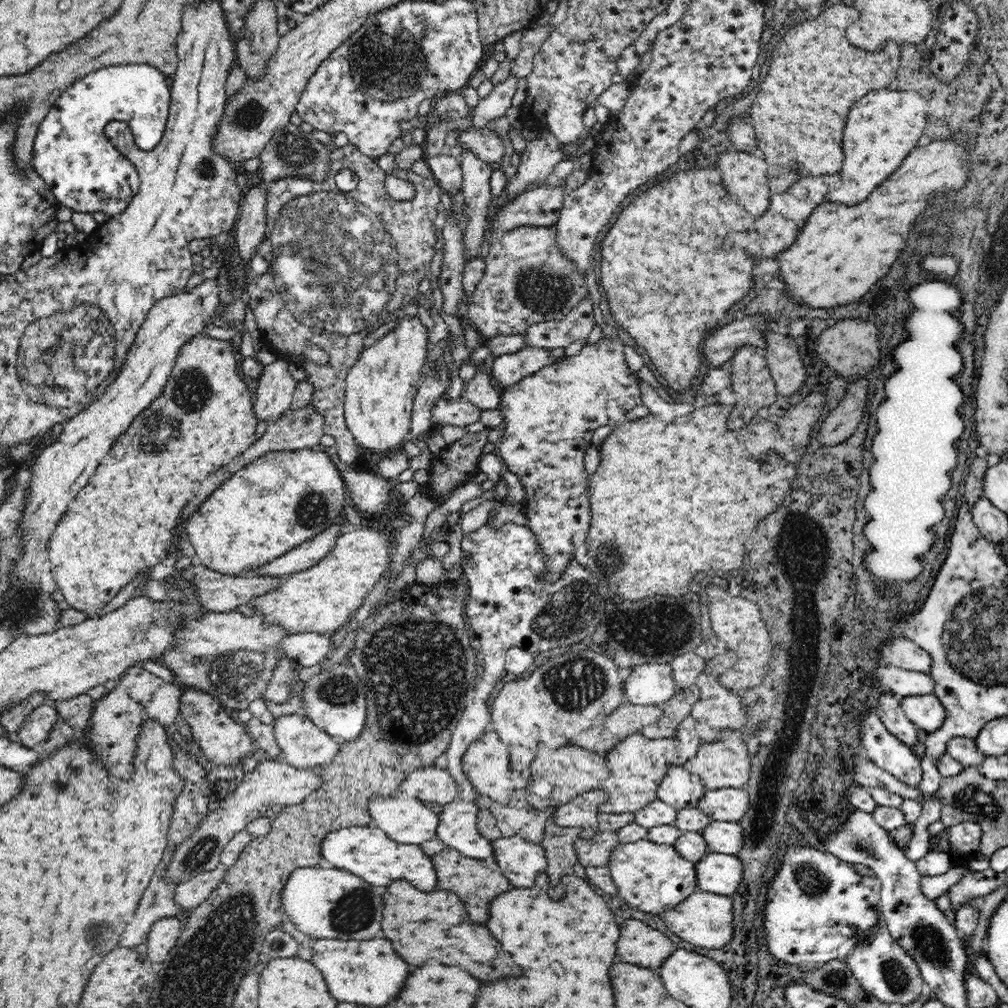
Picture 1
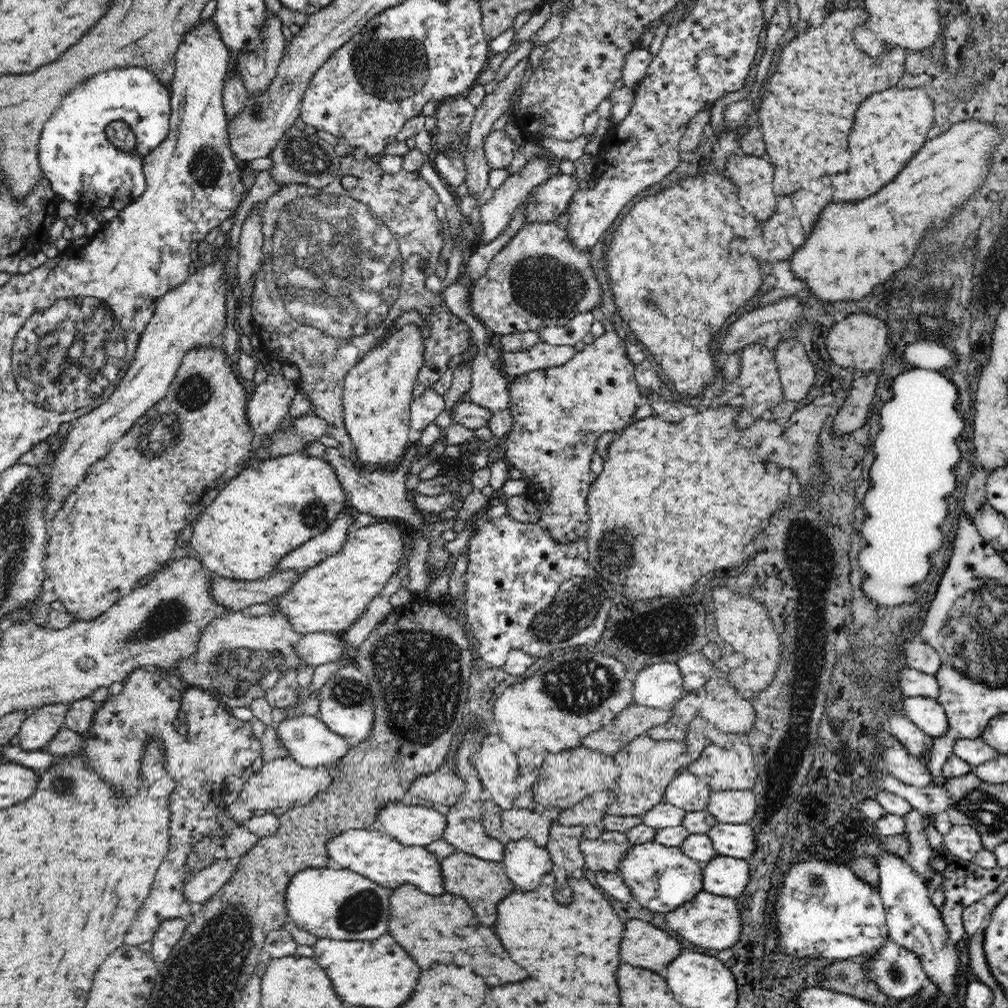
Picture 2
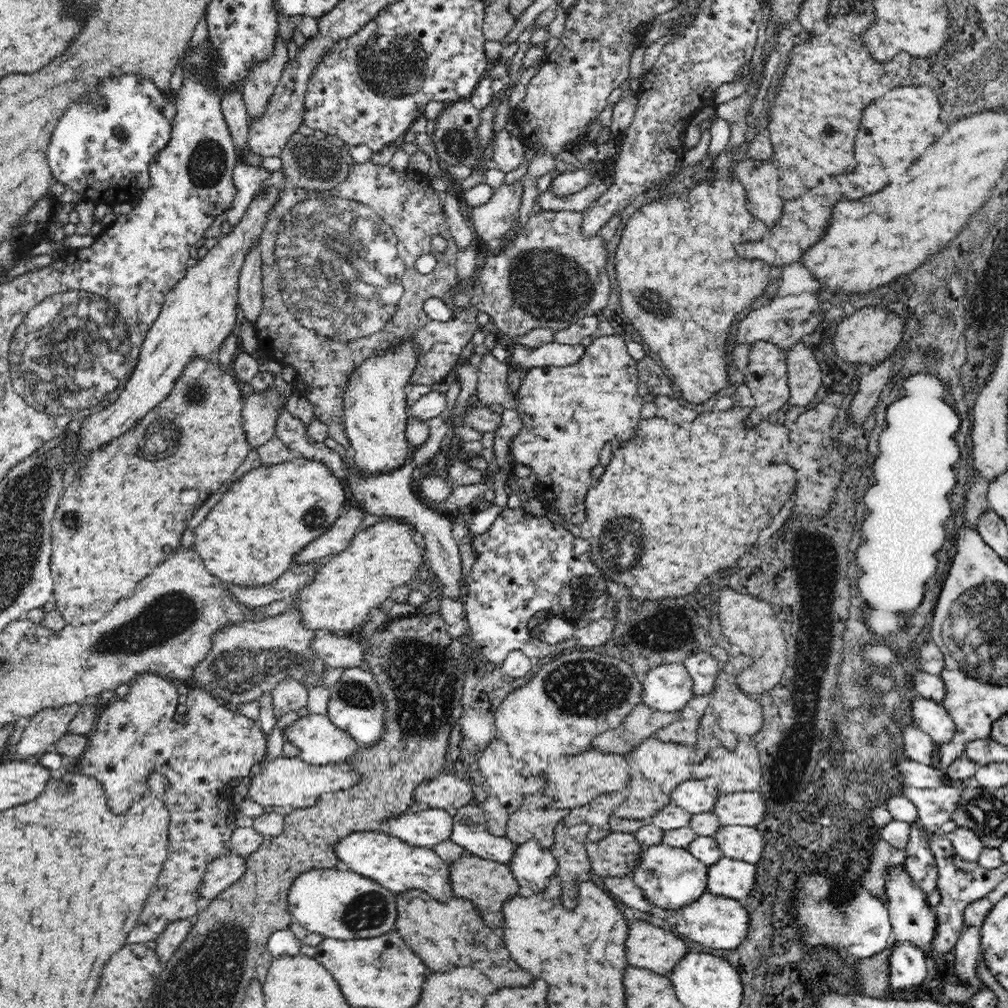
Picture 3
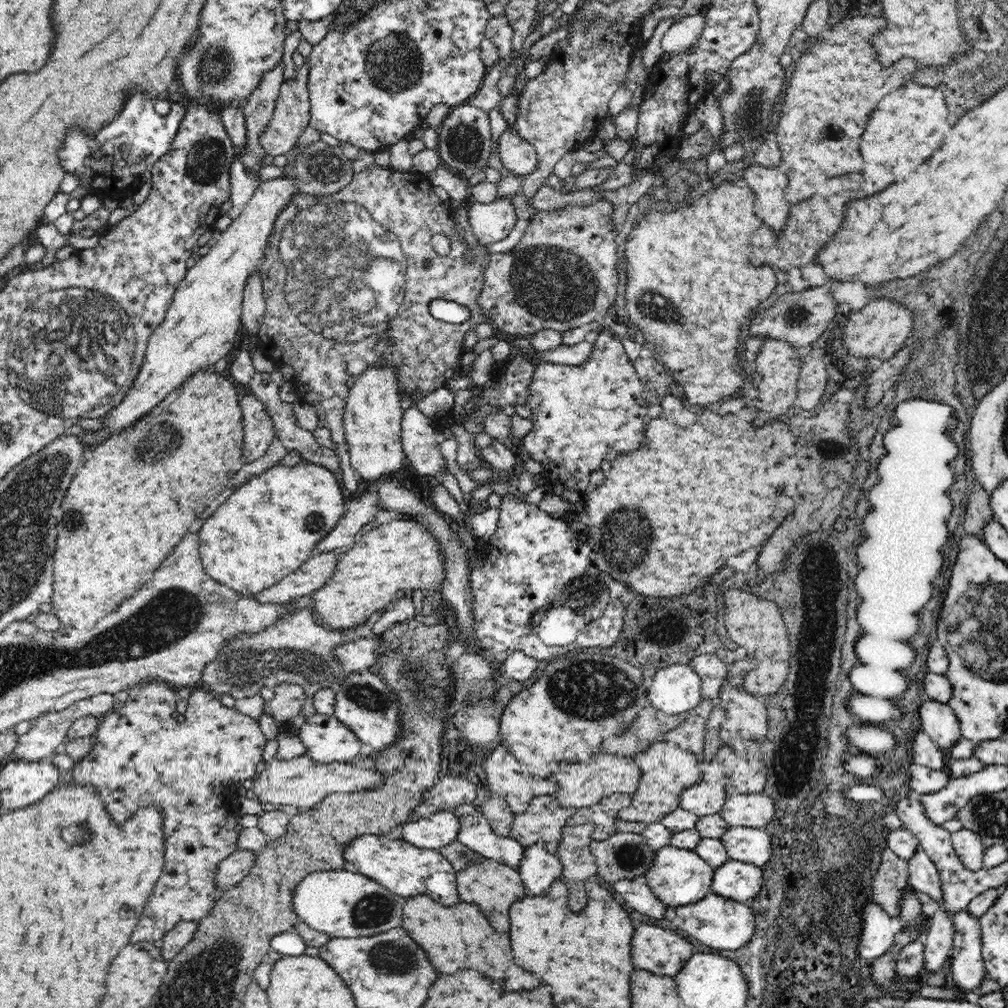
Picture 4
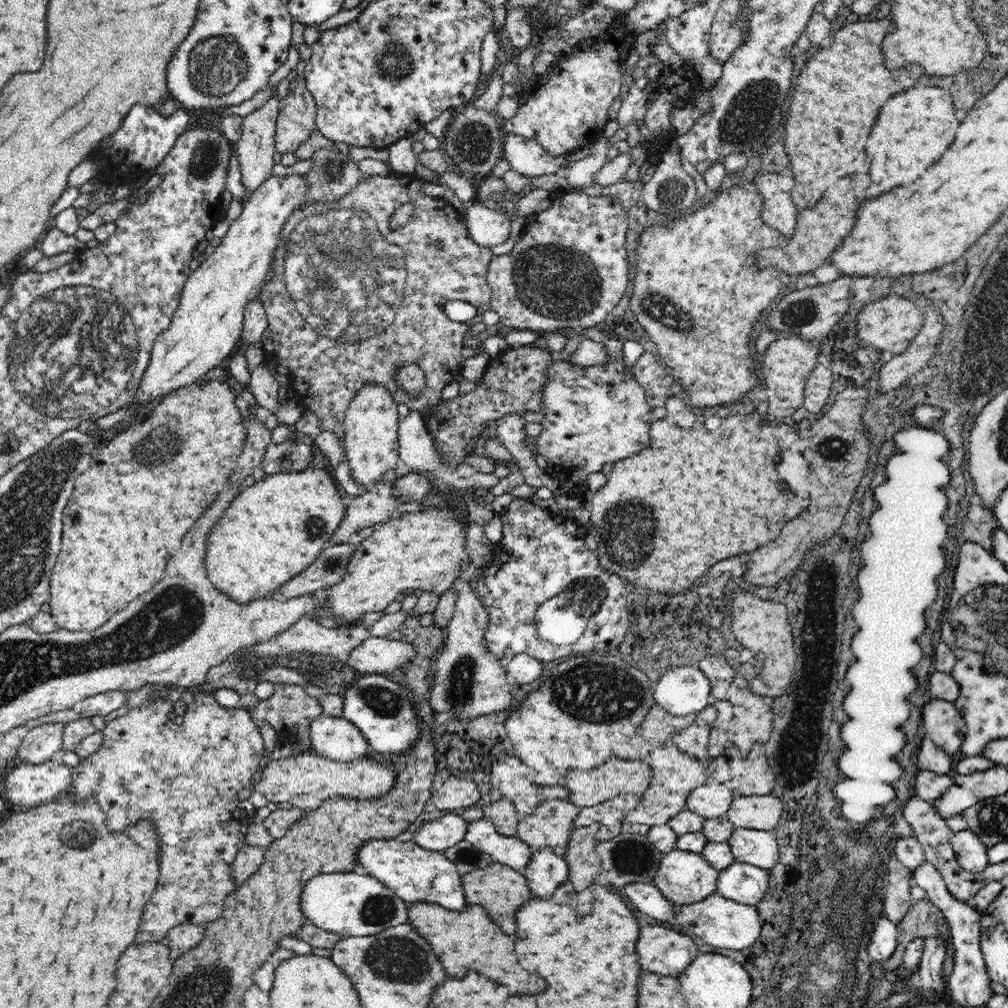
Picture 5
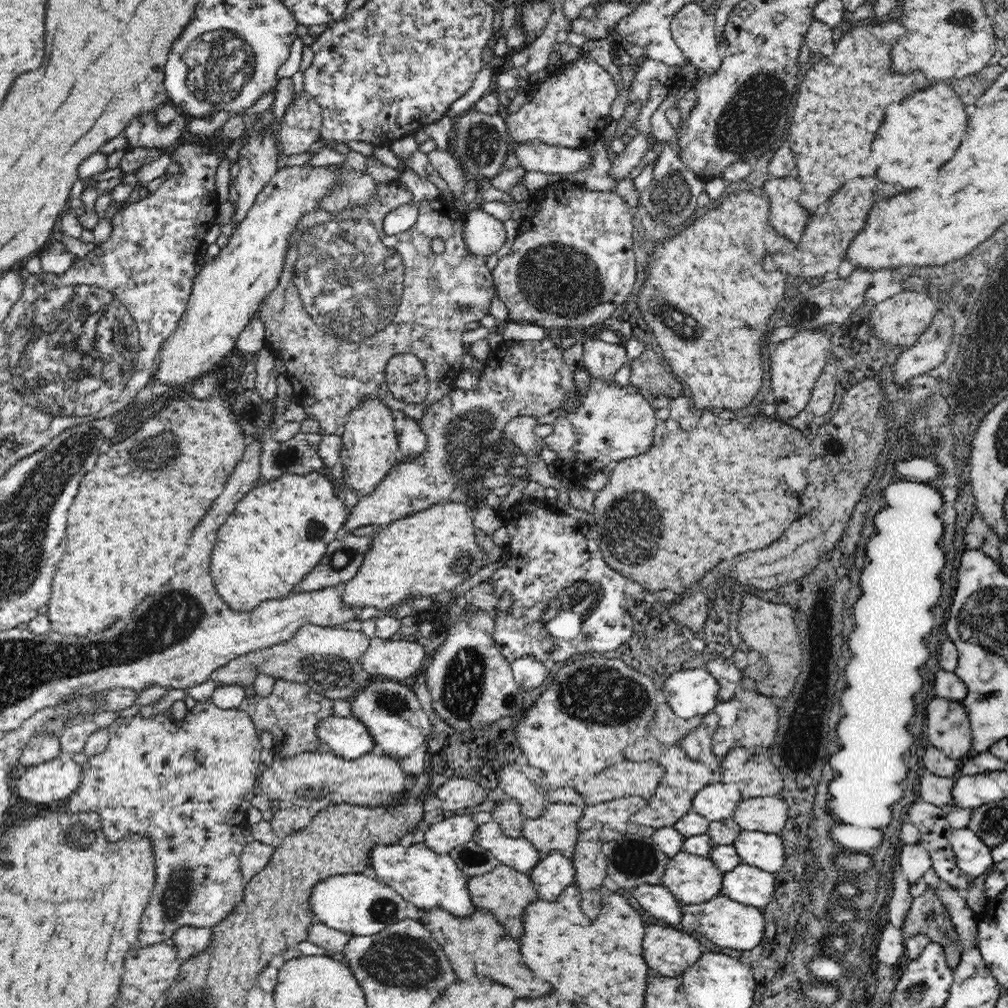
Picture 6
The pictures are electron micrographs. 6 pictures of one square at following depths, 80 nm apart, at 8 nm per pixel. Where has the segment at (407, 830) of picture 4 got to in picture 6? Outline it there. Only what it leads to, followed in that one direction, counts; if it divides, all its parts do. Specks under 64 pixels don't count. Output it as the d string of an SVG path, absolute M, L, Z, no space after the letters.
M455 815L442 822L429 824L424 843L434 852L448 854L457 846L472 841L476 826L476 822L470 816Z

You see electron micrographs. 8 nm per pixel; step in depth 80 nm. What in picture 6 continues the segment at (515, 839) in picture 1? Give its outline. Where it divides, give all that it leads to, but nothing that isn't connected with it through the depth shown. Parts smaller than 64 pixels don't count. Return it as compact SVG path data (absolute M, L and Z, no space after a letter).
M553 851L540 858L528 876L536 887L538 898L554 902L564 892L564 888L574 884L576 871L571 859L566 858L560 851Z

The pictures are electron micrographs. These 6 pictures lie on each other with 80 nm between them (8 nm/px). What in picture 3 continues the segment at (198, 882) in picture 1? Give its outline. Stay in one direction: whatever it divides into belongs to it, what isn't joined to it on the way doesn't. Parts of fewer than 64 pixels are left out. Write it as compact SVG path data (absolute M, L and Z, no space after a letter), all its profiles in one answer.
M228 853L213 860L204 872L198 895L206 903L216 898L220 892L230 888L246 872L246 857Z

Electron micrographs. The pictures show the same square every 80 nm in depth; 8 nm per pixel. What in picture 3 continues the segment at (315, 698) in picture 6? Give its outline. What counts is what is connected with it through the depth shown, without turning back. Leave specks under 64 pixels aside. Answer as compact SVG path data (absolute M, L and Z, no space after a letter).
M292 678L276 685L270 694L277 719L307 706L307 688Z

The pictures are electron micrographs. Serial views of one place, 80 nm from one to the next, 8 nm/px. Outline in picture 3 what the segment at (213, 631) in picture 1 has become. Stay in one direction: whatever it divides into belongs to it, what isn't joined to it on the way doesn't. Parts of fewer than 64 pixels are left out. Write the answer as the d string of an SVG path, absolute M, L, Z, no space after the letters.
M296 610L272 617L264 616L254 622L244 620L244 622L228 624L212 636L212 646L210 646L208 654L204 656L204 660L192 668L194 669L192 677L202 686L202 689L211 693L212 696L236 705L258 700L262 694L271 693L275 686L285 679L292 678L304 686L314 688L321 684L322 674L327 668L326 663L322 659L318 659L318 655L310 647L312 638L316 638L320 634L321 632L306 628L300 619L300 613Z

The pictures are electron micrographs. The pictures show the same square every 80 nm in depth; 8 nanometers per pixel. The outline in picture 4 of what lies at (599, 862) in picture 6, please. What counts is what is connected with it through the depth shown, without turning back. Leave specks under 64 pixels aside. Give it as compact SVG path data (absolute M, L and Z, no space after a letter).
M595 825L564 826L562 839L556 855L562 861L562 878L574 884L584 882L586 878L598 872L596 857L590 851Z

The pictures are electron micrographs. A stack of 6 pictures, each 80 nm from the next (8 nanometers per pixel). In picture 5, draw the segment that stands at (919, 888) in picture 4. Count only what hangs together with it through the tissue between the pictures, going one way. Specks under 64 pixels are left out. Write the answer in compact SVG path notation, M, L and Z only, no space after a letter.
M924 860L924 864L920 864L911 878L912 884L916 884L923 888L927 894L926 898L930 899L946 917L948 926L950 927L950 935L952 935L952 943L954 943L954 965L952 972L948 976L947 996L946 999L954 1006L980 1006L986 1007L986 1002L992 996L992 980L988 976L985 960L981 951L980 944L980 913L974 909L970 903L964 903L950 891L937 868Z

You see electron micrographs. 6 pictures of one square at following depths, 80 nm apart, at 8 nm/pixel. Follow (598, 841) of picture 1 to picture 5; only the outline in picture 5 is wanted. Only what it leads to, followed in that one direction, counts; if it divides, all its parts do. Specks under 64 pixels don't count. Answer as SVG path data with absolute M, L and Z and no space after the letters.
M628 832L620 833L608 842L598 842L595 849L600 857L601 874L606 876L610 884L619 887L636 882L652 883L664 854L648 840L646 835L640 836L640 834L628 834Z

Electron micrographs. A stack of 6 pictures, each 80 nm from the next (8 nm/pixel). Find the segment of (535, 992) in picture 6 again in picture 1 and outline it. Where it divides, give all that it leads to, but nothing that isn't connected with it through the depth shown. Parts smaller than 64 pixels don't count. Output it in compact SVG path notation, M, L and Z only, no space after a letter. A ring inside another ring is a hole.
M394 880L384 890L384 908L381 912L380 928L392 942L396 952L408 964L424 964L424 960L434 958L434 962L450 966L466 966L466 970L480 980L500 980L508 976L522 976L522 968L510 960L510 954L498 954L500 942L490 936L488 928L482 924L470 924L470 916L460 897L448 890L433 889L424 892L412 886L407 880ZM478 930L480 932L468 932ZM474 938L474 940L472 940ZM480 938L480 940L478 940ZM472 940L472 942L470 942Z

